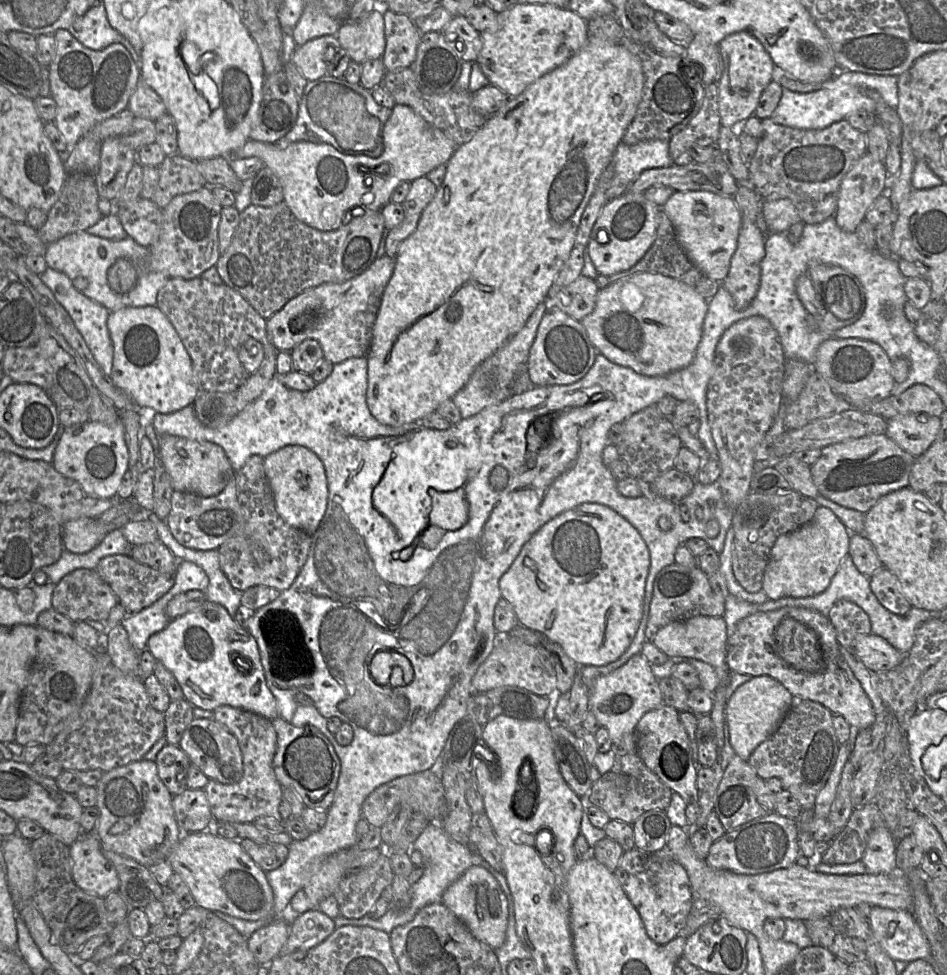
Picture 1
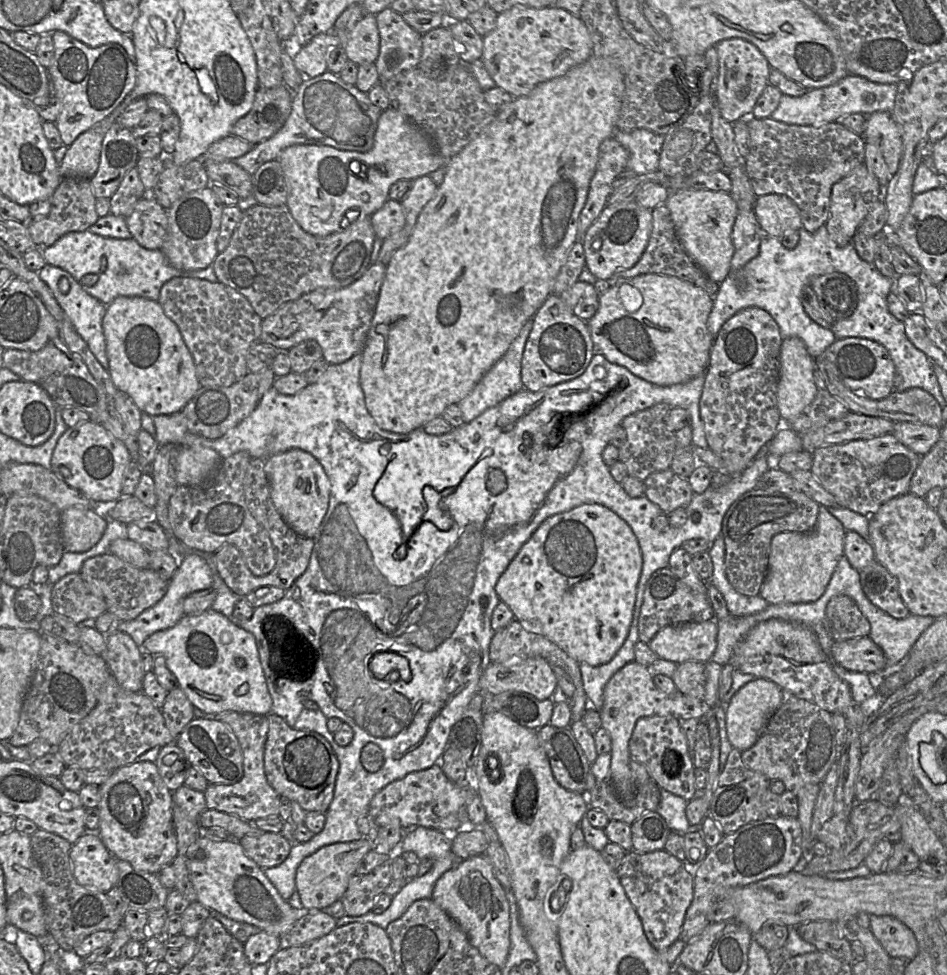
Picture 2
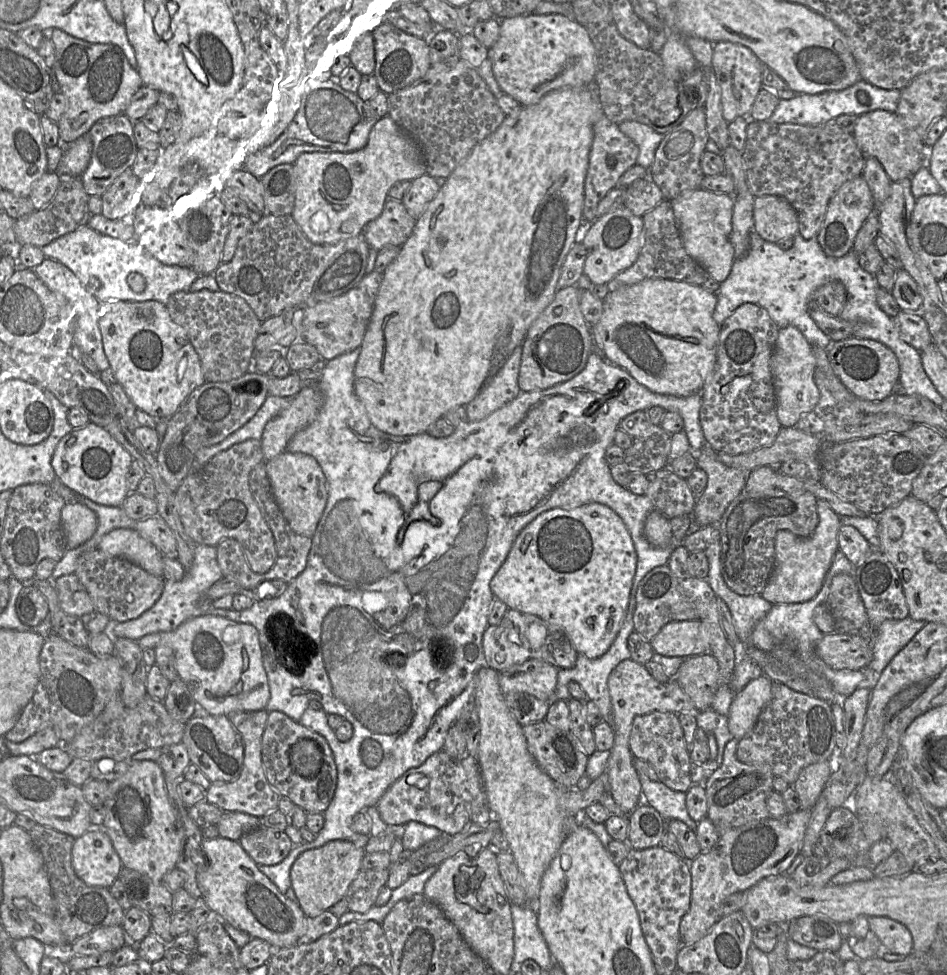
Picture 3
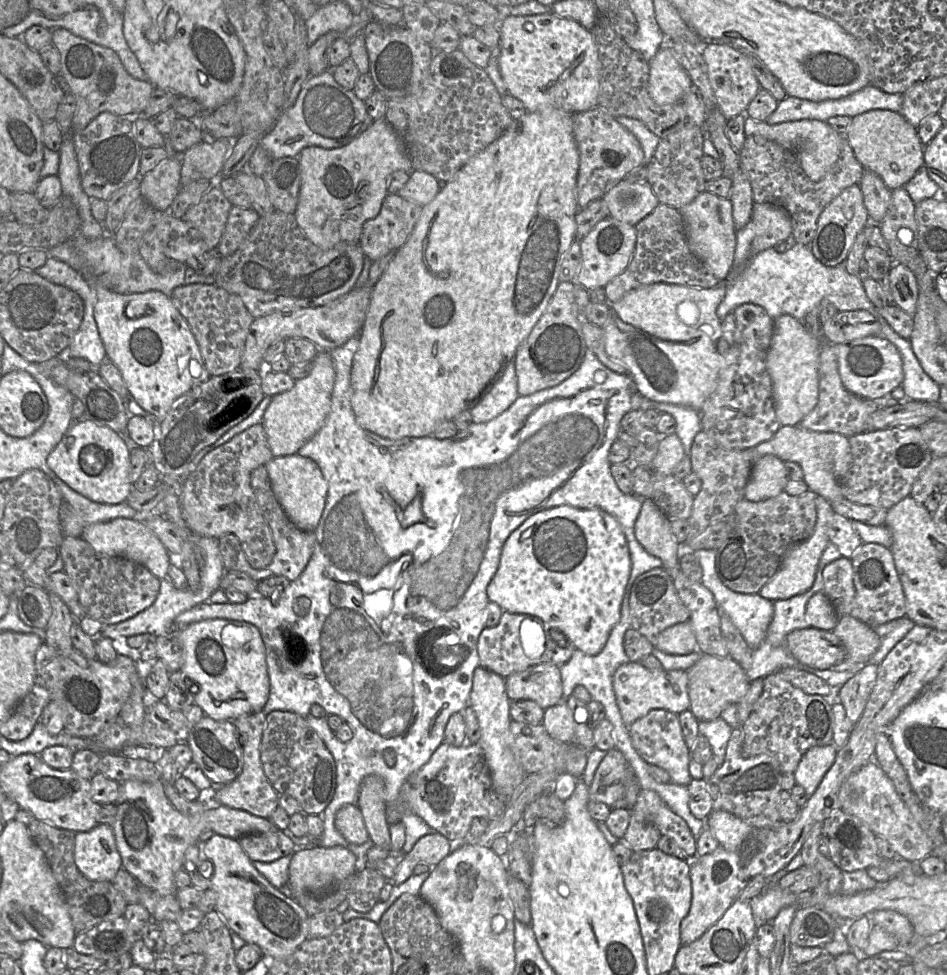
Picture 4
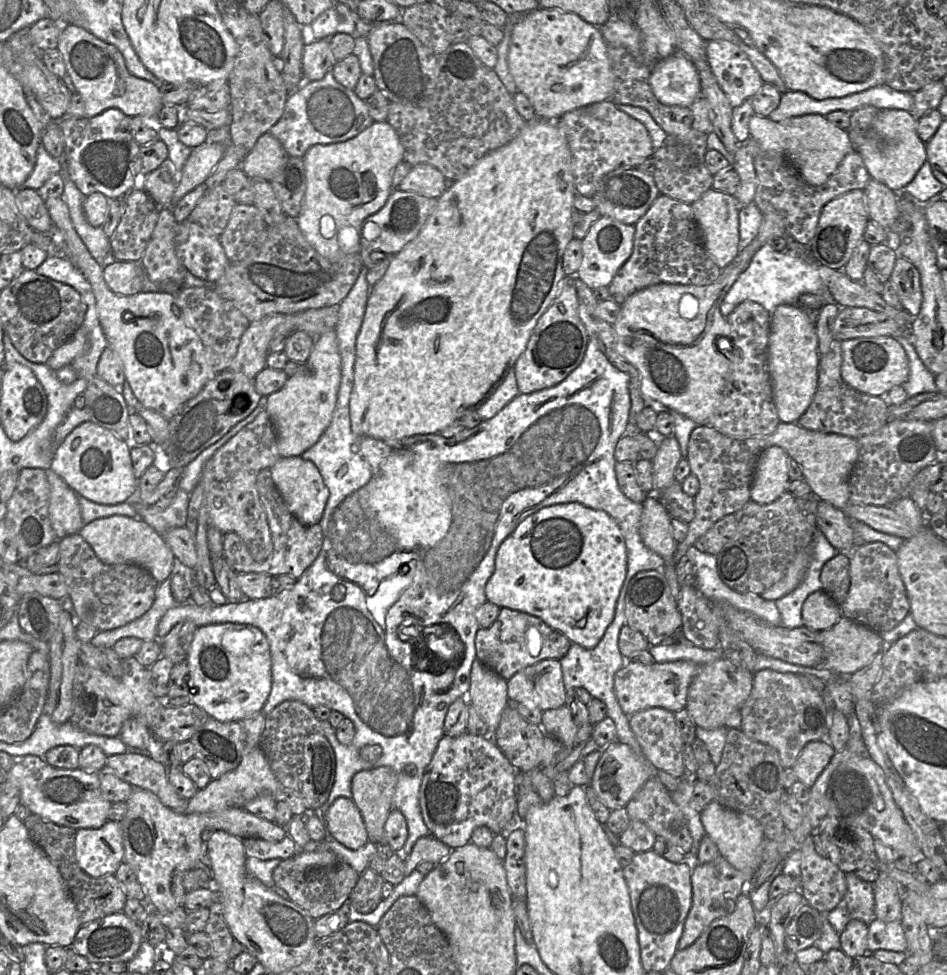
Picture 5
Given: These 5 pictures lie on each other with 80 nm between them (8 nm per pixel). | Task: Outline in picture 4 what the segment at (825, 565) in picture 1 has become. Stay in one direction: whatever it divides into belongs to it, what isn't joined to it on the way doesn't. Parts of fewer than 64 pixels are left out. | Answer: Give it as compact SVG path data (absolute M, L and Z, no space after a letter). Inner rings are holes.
M817 495L816 498L816 511L817 522L812 536L801 543L791 546L787 550L779 570L760 590L759 594L763 598L773 602L778 600L786 600L793 596L800 595L812 587L815 581L820 557L827 545L830 543L829 522L835 513L831 503L820 495Z

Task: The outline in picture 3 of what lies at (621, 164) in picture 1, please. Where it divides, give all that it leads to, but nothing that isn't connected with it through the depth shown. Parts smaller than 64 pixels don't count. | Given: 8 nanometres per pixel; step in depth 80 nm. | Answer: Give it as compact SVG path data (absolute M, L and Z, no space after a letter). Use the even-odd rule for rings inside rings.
M623 121L617 125L620 131L633 140L639 148L636 165L649 169L663 135L636 121Z

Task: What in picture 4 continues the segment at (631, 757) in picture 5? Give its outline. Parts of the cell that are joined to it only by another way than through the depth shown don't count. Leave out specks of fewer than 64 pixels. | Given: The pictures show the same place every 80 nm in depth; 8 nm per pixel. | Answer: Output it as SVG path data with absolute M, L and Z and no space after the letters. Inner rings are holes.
M617 748L607 751L606 756L599 764L593 781L589 787L589 800L595 802L602 802L611 808L624 795L623 776L626 768L630 766L624 755Z

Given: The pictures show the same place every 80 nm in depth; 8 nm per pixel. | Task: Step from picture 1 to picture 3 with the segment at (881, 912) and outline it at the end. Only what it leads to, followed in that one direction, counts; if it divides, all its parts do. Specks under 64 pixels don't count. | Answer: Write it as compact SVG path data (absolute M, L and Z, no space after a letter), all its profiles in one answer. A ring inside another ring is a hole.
M884 916L868 917L869 927L883 945L883 948L890 953L903 956L910 955L913 952L913 938L909 929L898 921Z

